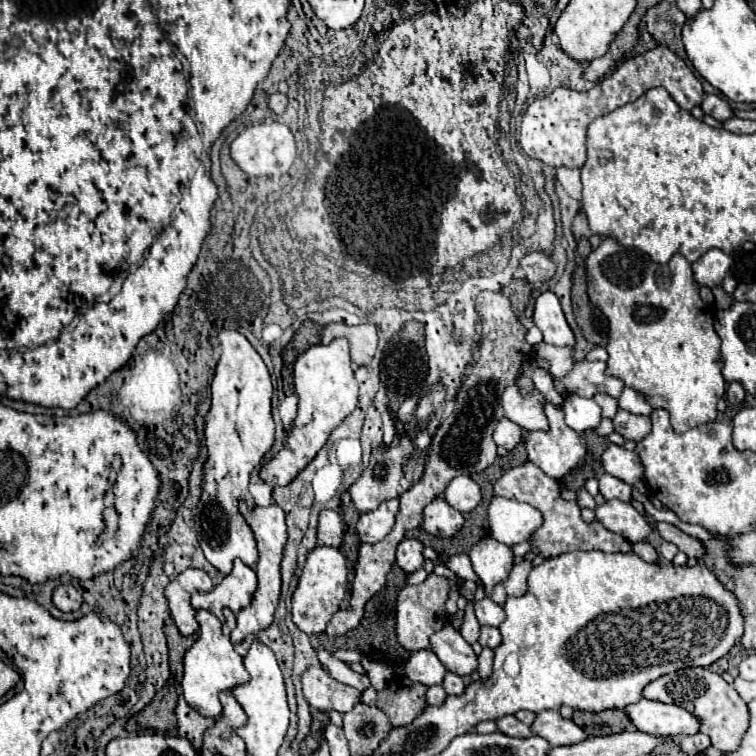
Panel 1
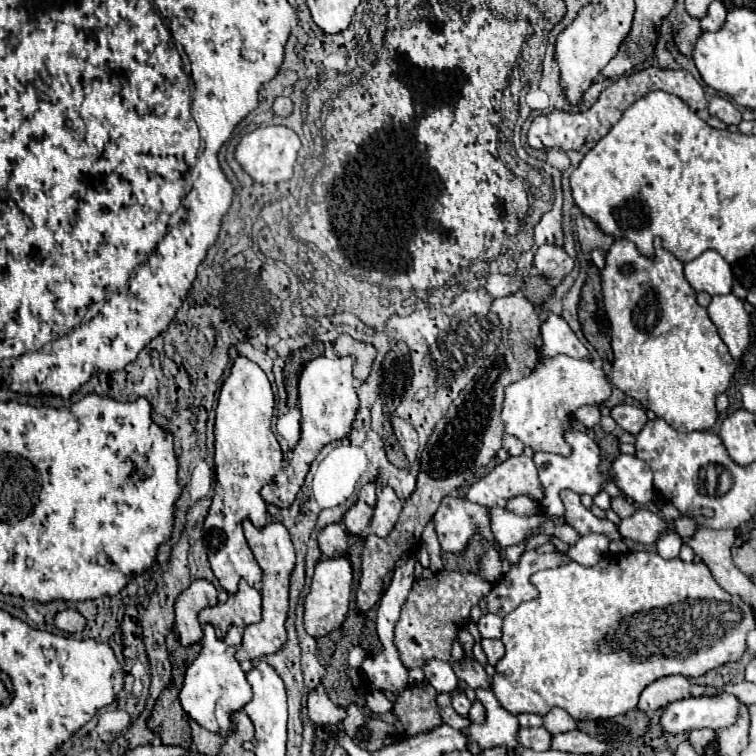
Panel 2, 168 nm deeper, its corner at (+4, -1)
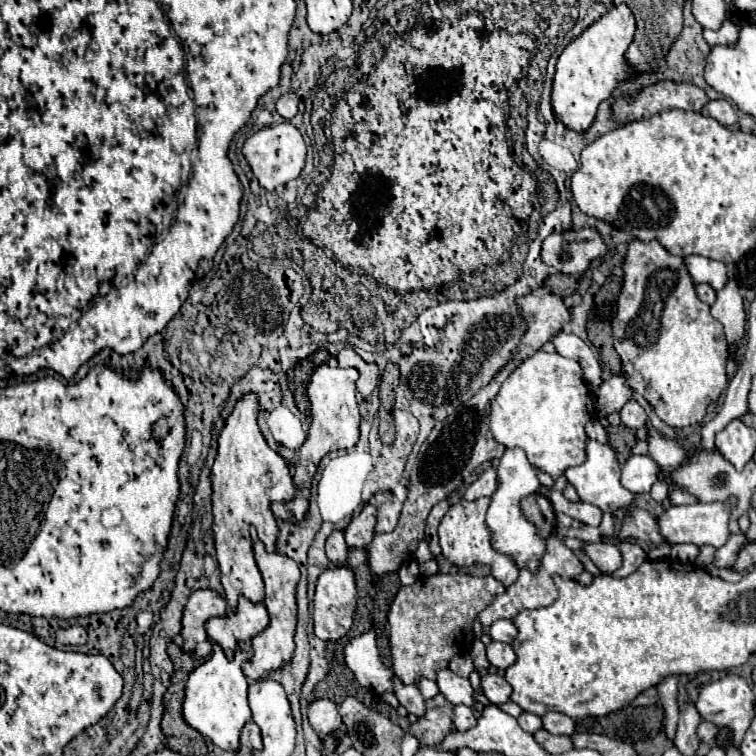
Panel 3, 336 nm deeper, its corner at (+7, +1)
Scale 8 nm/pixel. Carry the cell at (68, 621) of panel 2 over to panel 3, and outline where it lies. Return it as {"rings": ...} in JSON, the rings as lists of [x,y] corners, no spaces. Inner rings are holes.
{"rings":[[[71,624],[71,626],[67,626],[67,628],[59,628],[57,632],[55,632],[55,638],[57,638],[57,642],[61,642],[61,644],[85,644],[87,642],[87,632],[85,632],[85,628],[83,626],[79,626],[79,624]]]}

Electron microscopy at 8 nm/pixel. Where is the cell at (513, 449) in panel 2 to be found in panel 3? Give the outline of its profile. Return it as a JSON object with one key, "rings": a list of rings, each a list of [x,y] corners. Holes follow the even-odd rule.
{"rings":[[[521,448],[505,450],[505,454],[503,454],[503,458],[499,462],[497,474],[501,478],[499,480],[499,490],[491,496],[491,504],[489,504],[489,510],[487,510],[487,526],[493,532],[495,548],[499,552],[505,552],[505,554],[513,556],[513,560],[515,560],[515,564],[519,568],[535,570],[537,560],[543,554],[543,538],[539,538],[535,526],[529,524],[523,518],[523,514],[519,510],[519,500],[523,496],[527,496],[527,494],[535,494],[537,488],[539,488],[539,480],[535,480],[533,466],[529,464],[529,460],[527,460],[527,456],[523,454]]]}

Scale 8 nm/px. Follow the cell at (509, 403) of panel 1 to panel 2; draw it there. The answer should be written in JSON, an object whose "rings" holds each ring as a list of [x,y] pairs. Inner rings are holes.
{"rings":[[[570,356],[542,358],[538,366],[522,380],[506,386],[502,422],[506,434],[516,436],[534,452],[552,452],[570,456],[572,448],[566,444],[564,434],[572,430],[574,410],[586,404],[600,404],[610,396],[610,386],[602,368],[596,368],[590,360],[578,360]]]}

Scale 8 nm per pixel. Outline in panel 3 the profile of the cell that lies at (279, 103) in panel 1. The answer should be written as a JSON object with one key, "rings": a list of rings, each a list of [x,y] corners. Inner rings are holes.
{"rings":[[[293,92],[289,94],[283,94],[279,100],[277,100],[277,112],[285,118],[285,120],[291,120],[295,114],[297,114],[297,96]]]}

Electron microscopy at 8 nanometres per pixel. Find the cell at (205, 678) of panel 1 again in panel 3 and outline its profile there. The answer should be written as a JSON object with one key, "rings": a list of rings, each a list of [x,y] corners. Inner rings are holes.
{"rings":[[[213,644],[211,656],[197,666],[185,684],[185,700],[183,700],[183,716],[191,728],[207,736],[213,744],[223,750],[235,752],[239,748],[239,732],[245,722],[251,720],[251,710],[247,704],[247,680],[241,672],[241,662],[251,654],[243,650],[235,650],[235,658],[229,660],[221,646]]]}

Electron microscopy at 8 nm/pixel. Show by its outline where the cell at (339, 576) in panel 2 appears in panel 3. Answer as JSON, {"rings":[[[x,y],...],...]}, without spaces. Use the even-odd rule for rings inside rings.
{"rings":[[[335,566],[335,568],[323,570],[317,580],[315,598],[313,598],[315,636],[321,640],[339,640],[341,636],[345,636],[353,624],[355,604],[357,604],[357,590],[355,590],[353,570],[349,566]]]}

